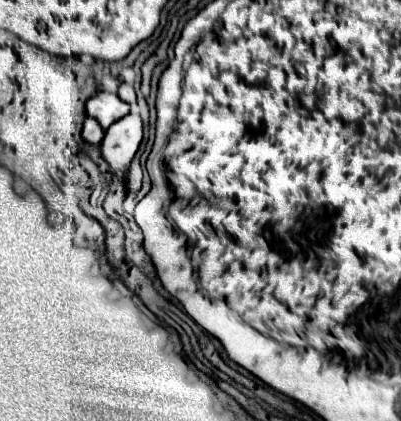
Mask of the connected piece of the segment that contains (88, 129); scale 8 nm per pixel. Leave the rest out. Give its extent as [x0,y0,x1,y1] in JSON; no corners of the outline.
[83,118,103,144]

